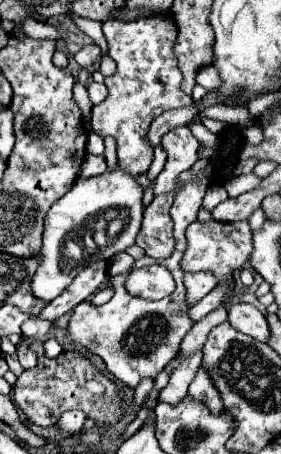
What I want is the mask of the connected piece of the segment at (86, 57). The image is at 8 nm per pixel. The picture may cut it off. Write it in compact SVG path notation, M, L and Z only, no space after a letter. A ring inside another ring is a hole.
M94 43L94 45L88 45L88 47L84 47L84 49L80 49L80 51L74 55L74 59L76 59L80 67L92 65L92 63L96 61L96 57L100 57L100 47L98 47L96 43Z

